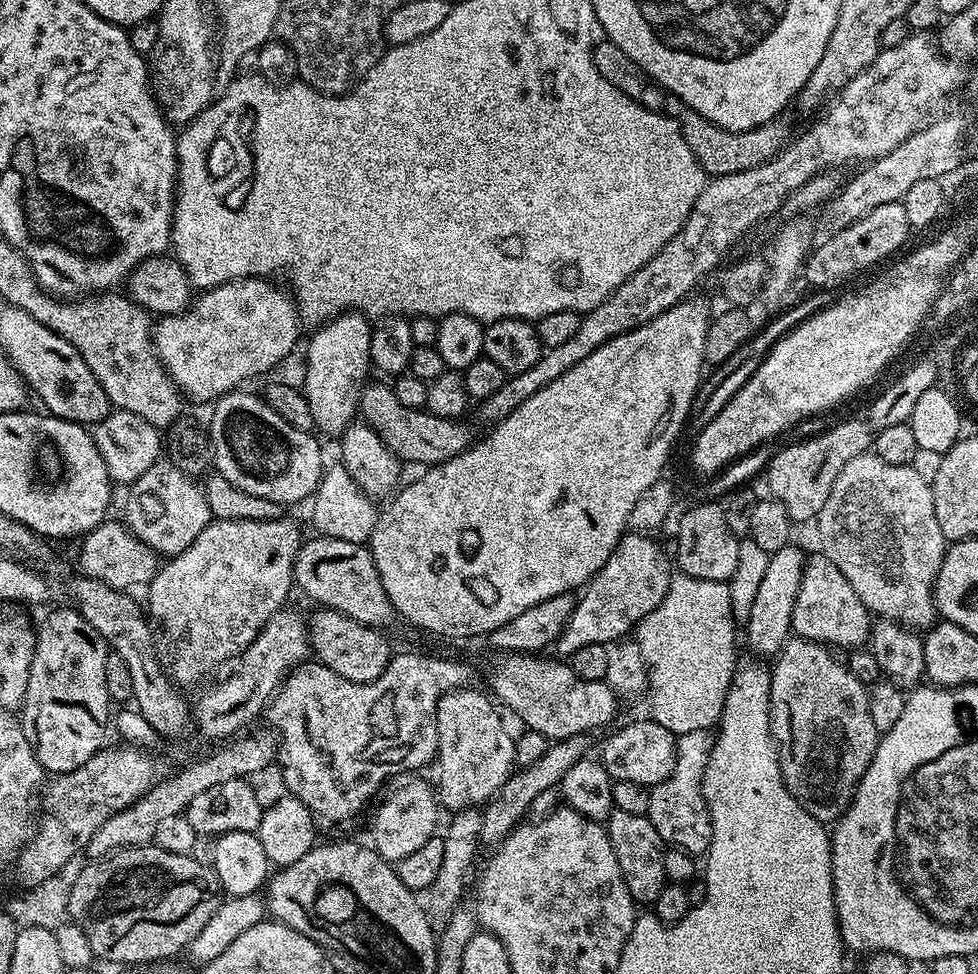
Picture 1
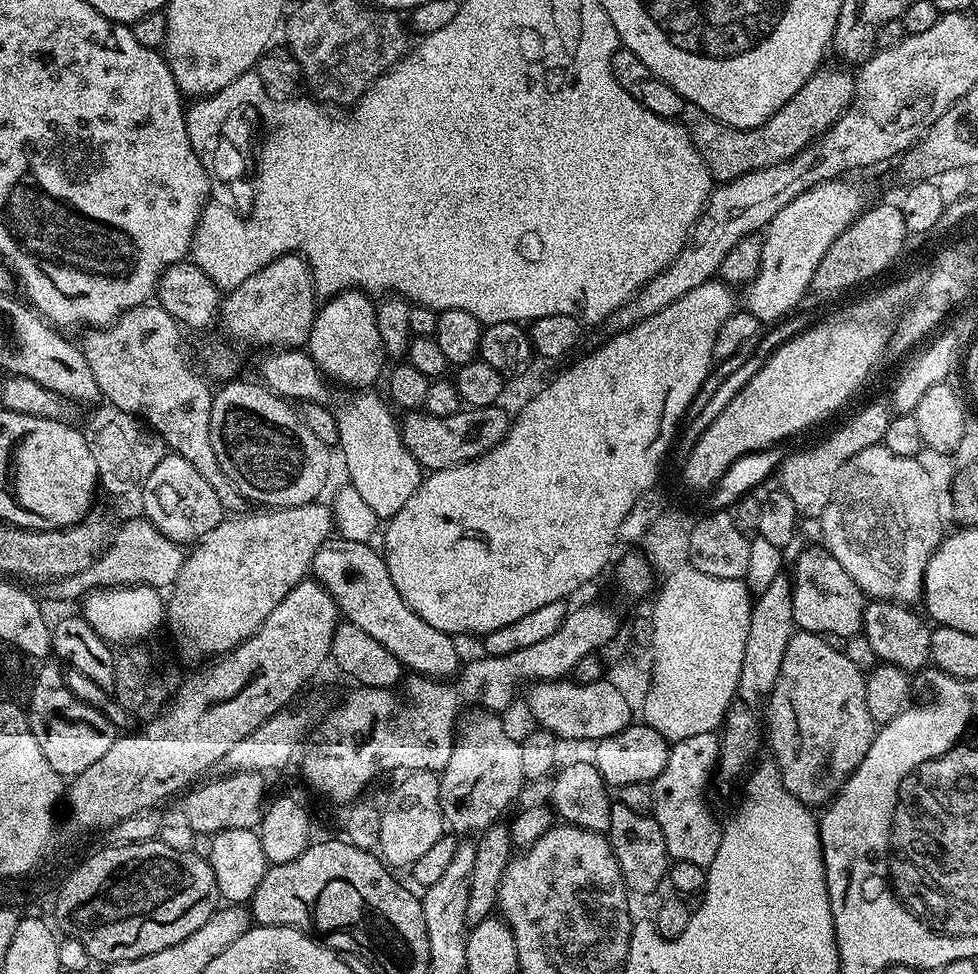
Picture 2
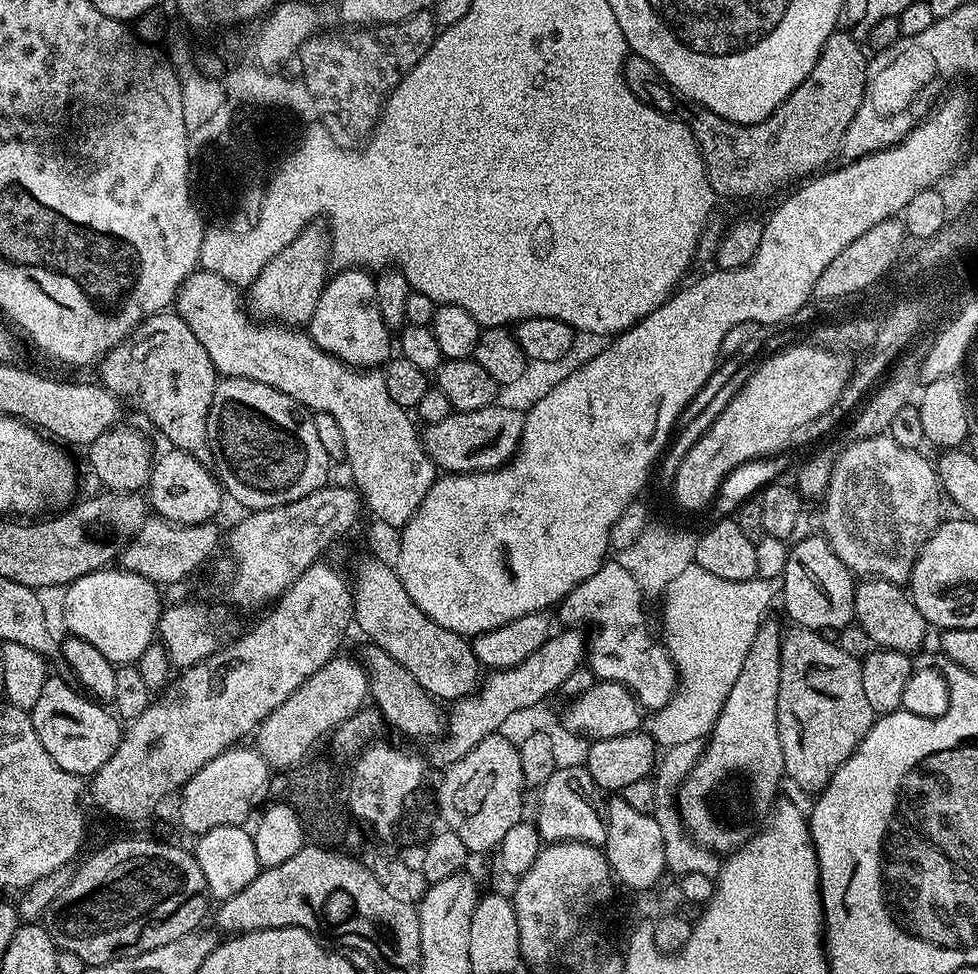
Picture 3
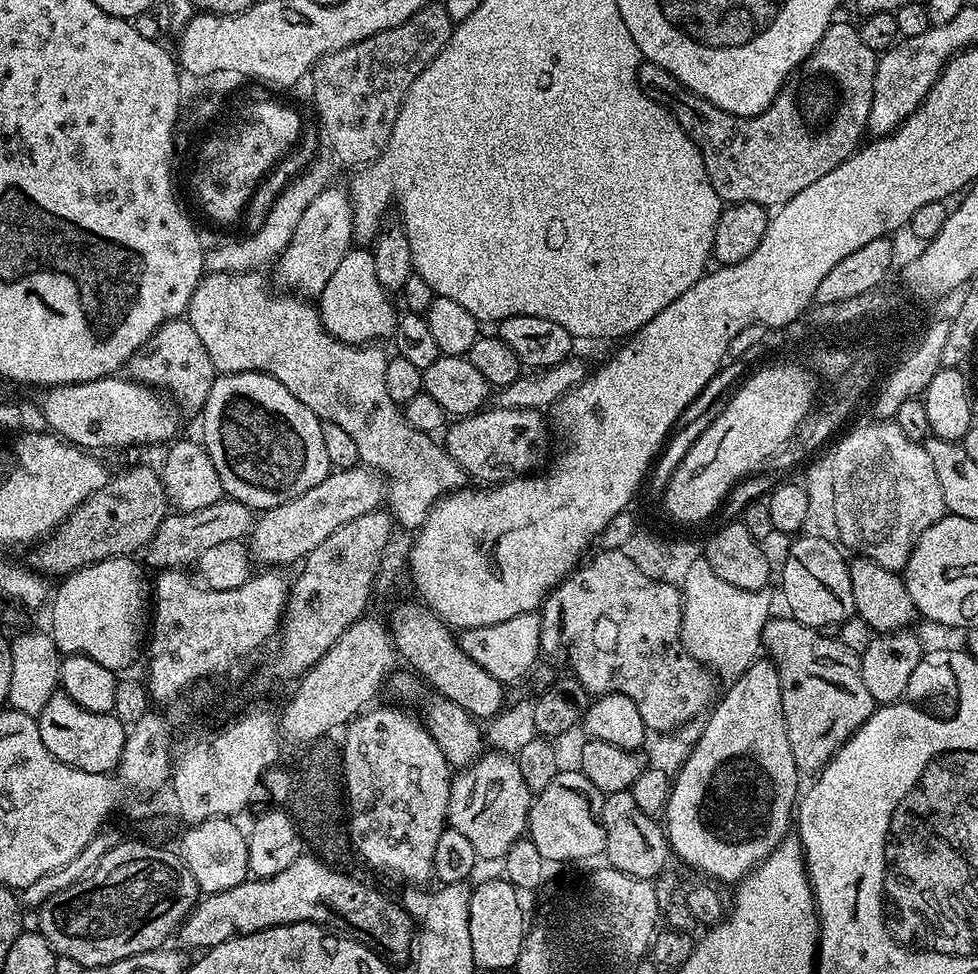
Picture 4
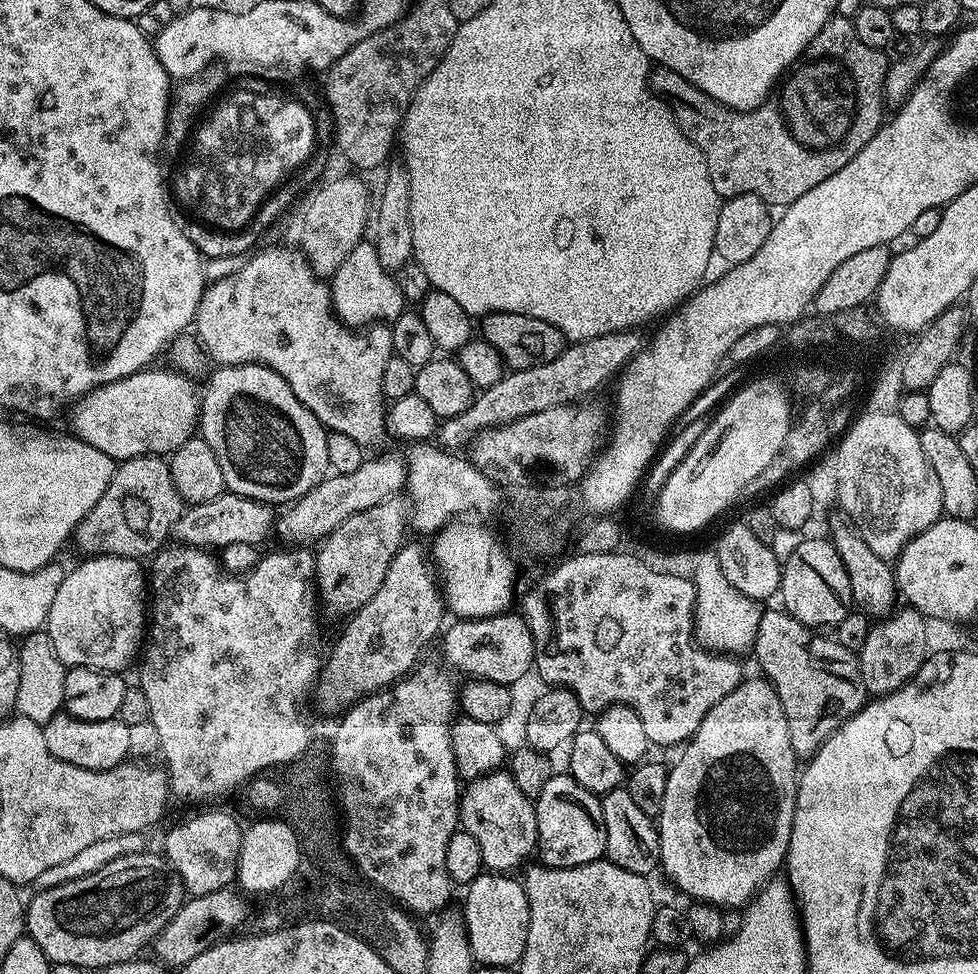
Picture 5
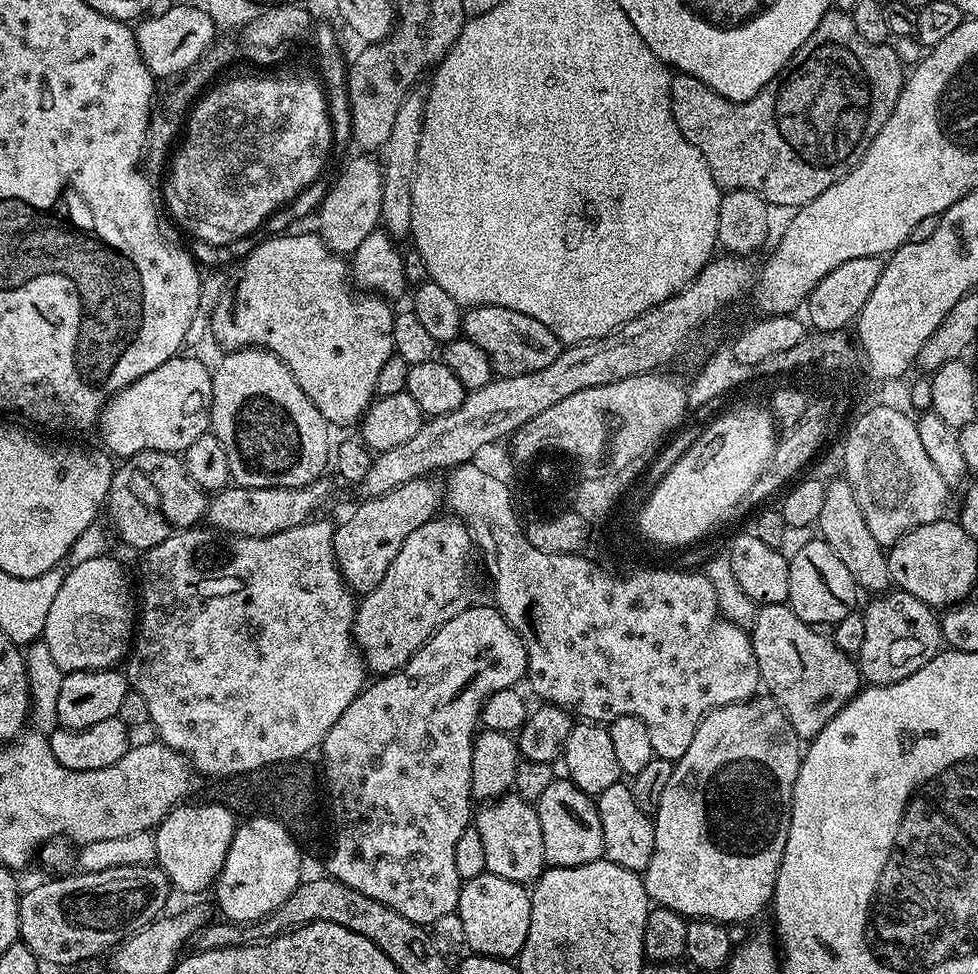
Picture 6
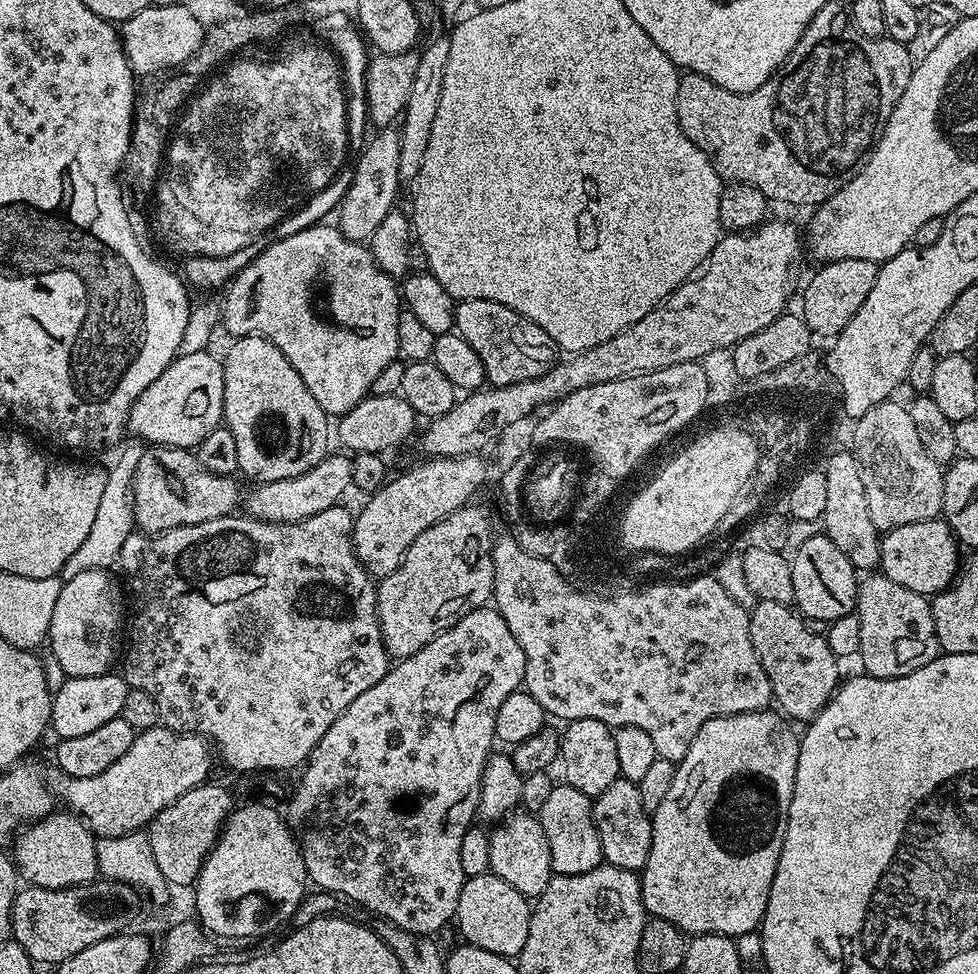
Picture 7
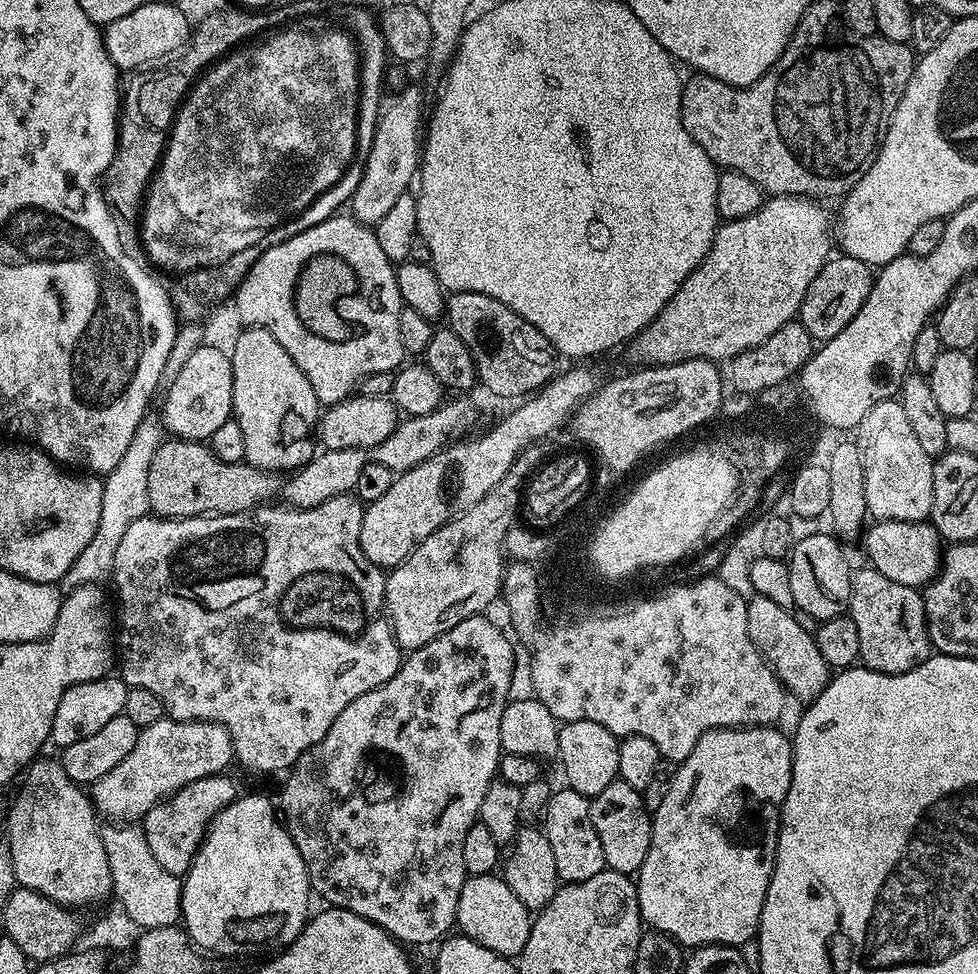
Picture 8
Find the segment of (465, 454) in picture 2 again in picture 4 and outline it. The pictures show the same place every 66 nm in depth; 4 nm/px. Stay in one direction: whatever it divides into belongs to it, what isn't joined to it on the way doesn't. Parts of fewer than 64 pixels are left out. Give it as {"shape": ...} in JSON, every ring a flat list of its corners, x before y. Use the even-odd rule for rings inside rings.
{"shape":[[485,407,473,416,453,419,443,433,445,436,442,436,442,443,450,458,458,462,458,466,471,479,472,476,476,479,473,481,488,486,529,475,544,452,544,424,546,428,543,411,535,408,492,407]]}

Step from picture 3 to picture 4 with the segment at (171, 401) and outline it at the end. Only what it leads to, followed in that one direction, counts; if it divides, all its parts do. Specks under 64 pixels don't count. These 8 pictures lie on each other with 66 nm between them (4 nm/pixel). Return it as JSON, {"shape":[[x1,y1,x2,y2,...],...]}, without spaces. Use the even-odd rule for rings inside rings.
{"shape":[[186,318,167,320,128,359,126,372,138,385,147,385,164,394,169,392,182,411,196,413,203,409,206,398,210,398,210,386,214,386,218,375,214,362,210,362,210,354,206,354,206,346,202,346,198,333]]}

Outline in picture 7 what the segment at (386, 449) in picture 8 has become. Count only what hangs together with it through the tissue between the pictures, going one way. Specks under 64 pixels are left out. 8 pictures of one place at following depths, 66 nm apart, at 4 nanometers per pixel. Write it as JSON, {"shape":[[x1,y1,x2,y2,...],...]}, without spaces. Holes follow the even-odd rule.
{"shape":[[325,455,309,472,298,474,298,478,278,478,278,482,256,484,249,492,247,489,242,500,243,511,256,520,271,524,293,524,337,507,352,488,352,461,347,455,332,455]]}

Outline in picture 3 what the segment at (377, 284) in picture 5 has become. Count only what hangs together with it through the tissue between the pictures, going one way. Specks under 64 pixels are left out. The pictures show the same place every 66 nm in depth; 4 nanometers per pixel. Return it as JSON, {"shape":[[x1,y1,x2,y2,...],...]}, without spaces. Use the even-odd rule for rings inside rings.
{"shape":[[362,268,340,270,329,275,306,331,326,354,337,356,343,364,361,370,387,364,394,352,393,333,382,318,382,310,378,310,373,273]]}

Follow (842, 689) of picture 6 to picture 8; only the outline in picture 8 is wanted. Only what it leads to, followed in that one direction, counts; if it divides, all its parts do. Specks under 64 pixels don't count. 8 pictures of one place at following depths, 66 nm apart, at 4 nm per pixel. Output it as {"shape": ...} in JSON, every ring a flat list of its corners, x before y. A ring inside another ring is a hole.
{"shape":[[753,595,748,600,746,626,756,649,763,652,768,665,776,671,776,677,784,685,787,695,811,702,828,684,830,669,826,658,822,658,822,650,818,650,815,635,807,632,792,614,789,609,778,606,778,602,770,602,770,598]]}

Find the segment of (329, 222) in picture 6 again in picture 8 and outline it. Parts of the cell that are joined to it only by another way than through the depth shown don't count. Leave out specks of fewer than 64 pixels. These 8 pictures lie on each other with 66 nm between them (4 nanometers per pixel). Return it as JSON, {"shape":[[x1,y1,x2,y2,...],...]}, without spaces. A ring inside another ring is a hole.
{"shape":[[404,88,380,113,376,122,374,138,370,142,370,154,363,161,364,173,358,190,350,201,351,215,362,224,375,226,413,187,418,176,422,155,422,133,426,128,424,96,416,88]]}

